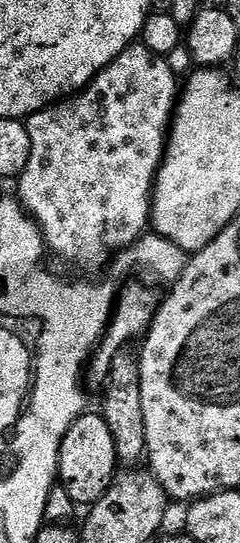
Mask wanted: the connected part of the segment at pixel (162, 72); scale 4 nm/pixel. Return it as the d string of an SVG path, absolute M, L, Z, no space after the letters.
M133 42L129 44L126 51L118 54L118 58L114 58L114 62L107 64L85 88L81 88L79 92L27 117L26 127L30 134L30 158L18 177L18 183L20 183L18 199L40 227L47 251L51 255L53 252L58 259L65 260L66 263L73 264L74 267L81 268L84 272L92 272L95 268L102 267L104 263L105 267L117 253L132 247L141 236L149 231L152 215L152 186L156 183L156 172L160 169L160 162L166 155L168 130L178 103L178 80L176 84L176 76L167 62L169 61L163 55L152 53L141 42Z

